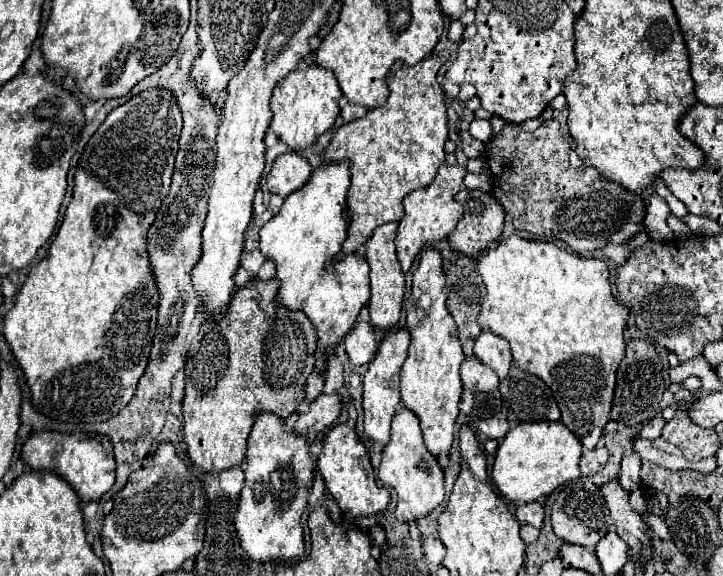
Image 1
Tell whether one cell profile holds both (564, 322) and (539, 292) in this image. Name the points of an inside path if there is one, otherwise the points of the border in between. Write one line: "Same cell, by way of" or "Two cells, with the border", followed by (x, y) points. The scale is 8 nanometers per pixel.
Same cell, by way of (569, 311)

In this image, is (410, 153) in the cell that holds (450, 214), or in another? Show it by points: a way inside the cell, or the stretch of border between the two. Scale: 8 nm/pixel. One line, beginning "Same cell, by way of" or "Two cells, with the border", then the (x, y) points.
Two cells, with the border (398, 222), (404, 216), (404, 197), (416, 189), (428, 187), (436, 178), (438, 169), (445, 163)

